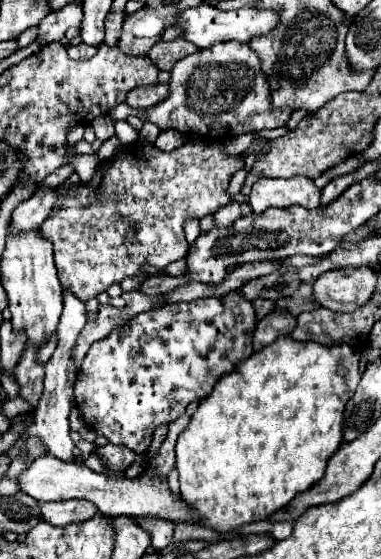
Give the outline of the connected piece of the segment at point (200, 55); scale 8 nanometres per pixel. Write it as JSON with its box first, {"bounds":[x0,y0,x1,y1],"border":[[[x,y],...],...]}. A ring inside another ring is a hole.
{"bounds":[144,42,290,140],"border":[[[220,42],[180,58],[170,70],[168,98],[144,108],[148,122],[160,130],[172,128],[172,114],[176,112],[176,128],[188,136],[228,140],[252,130],[280,128],[290,118],[290,110],[270,110],[270,92],[266,76],[258,66],[254,52],[242,42]]]}

